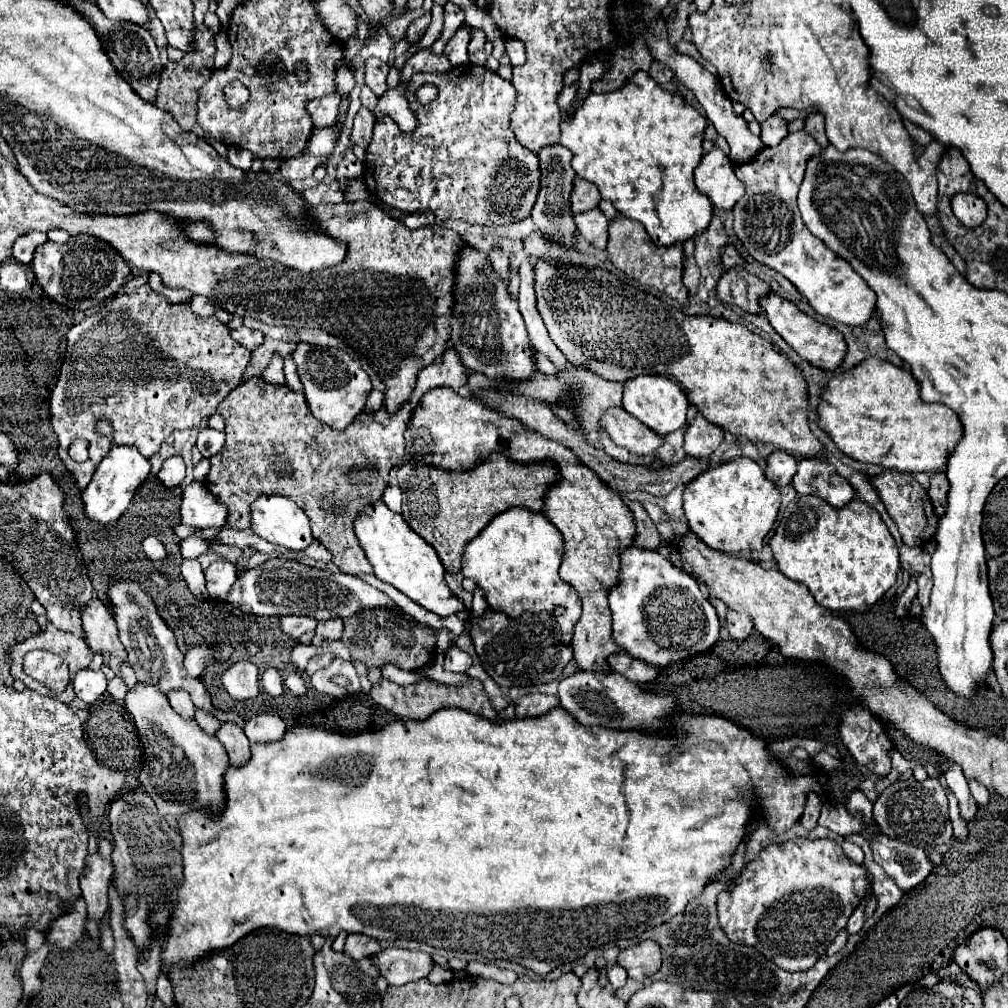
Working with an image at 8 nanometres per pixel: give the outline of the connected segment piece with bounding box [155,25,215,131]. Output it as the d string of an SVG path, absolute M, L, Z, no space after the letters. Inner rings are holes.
M199 25L193 29L193 49L187 51L181 61L167 61L167 65L161 69L155 107L171 113L183 131L191 131L191 127L197 123L197 107L195 107L197 89L209 79L209 73L213 71L213 55L215 55L213 33L205 25Z

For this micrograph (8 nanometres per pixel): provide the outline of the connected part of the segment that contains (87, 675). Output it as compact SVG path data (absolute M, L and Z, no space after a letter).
M83 669L75 675L73 689L75 689L75 695L85 703L95 703L107 691L107 677L103 671Z

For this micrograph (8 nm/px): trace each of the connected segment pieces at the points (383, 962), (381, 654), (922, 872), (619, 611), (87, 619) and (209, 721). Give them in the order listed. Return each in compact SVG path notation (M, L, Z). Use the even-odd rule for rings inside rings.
M399 947L383 949L381 953L369 959L379 969L381 977L389 981L389 985L405 985L411 981L419 981L427 977L433 967L431 955L423 951L409 951Z
M373 609L357 613L357 617L349 617L349 621L343 623L345 627L341 641L351 651L351 659L365 663L367 669L381 669L383 665L391 663L405 671L419 671L435 657L433 635L417 627L413 621L399 617L397 613L389 613L385 609Z
M875 837L871 841L875 861L891 875L891 879L903 889L909 891L919 885L927 873L933 869L929 857L923 849L893 841L889 837Z
M629 545L621 551L619 583L609 589L609 607L613 615L613 639L629 655L653 665L665 667L669 663L687 659L701 651L707 651L719 639L719 617L715 607L701 593L699 583L685 571L675 567L657 549L645 549Z
M91 599L85 607L85 613L81 617L83 631L89 647L99 655L115 655L121 661L127 661L127 651L119 641L119 631L115 625L113 615L105 607L103 601Z
M195 707L195 719L199 726L209 735L214 736L221 724L219 720L213 716L208 715L206 711L199 710Z

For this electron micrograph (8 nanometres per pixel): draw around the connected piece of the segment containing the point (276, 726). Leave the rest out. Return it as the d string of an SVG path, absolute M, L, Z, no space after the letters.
M257 715L243 727L251 743L273 743L285 735L285 723L277 715Z

